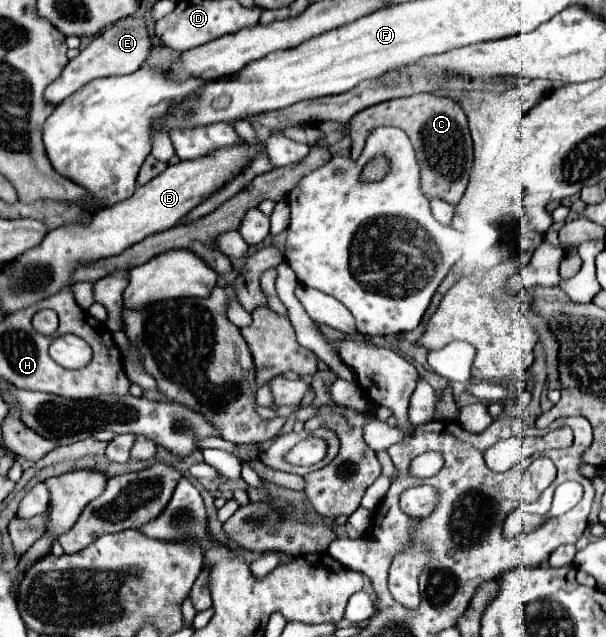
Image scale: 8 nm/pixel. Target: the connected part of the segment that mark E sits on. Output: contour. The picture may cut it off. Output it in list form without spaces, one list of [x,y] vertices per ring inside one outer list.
[[[143,17],[119,19],[113,27],[107,27],[103,33],[99,33],[87,49],[83,49],[75,59],[69,61],[69,65],[65,67],[61,77],[55,83],[51,83],[51,87],[47,87],[47,91],[45,91],[47,101],[61,103],[63,99],[67,99],[69,95],[73,95],[77,89],[81,89],[83,85],[87,85],[93,79],[127,75],[127,73],[137,71],[149,57],[151,47],[153,47],[151,37],[149,37]]]

